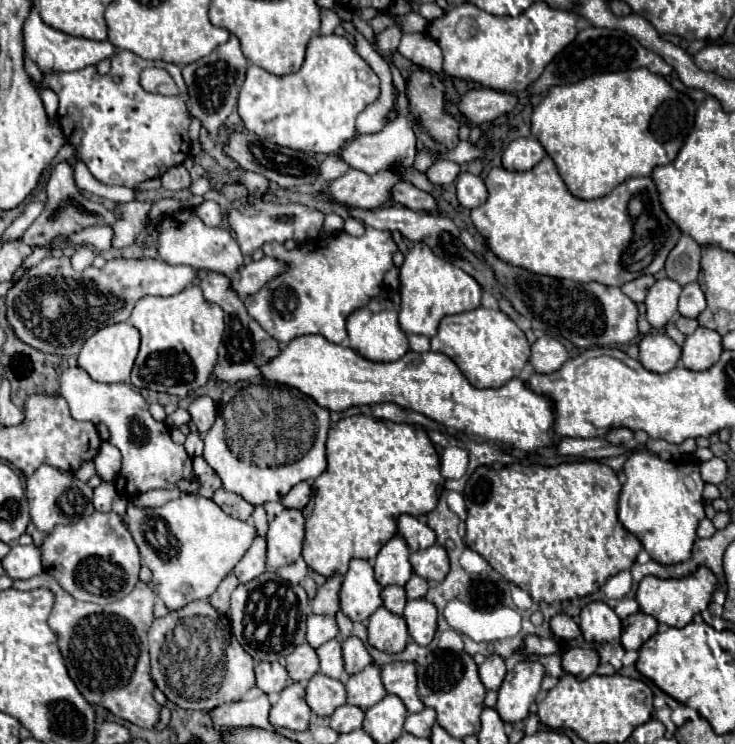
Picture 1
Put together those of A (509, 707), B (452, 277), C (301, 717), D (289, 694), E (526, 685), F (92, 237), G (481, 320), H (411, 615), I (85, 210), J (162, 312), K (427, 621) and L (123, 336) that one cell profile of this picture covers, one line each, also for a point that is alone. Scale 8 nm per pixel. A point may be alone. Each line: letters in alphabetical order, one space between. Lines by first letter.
A E
B
C D
F
G
H K
I
J
L

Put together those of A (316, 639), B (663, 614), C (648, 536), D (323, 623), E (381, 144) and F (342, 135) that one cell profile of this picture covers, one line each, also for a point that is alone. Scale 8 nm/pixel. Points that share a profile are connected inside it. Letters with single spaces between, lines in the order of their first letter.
A D
B
C
E
F

